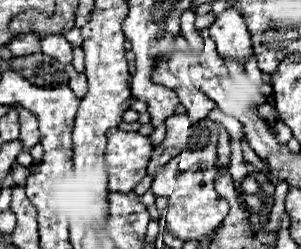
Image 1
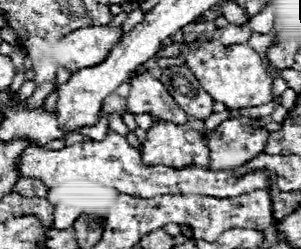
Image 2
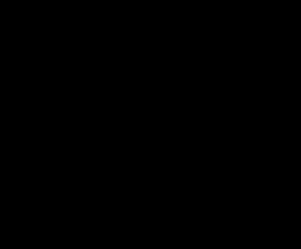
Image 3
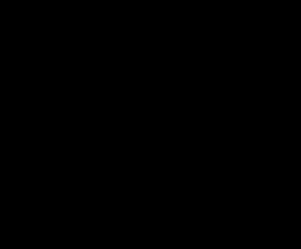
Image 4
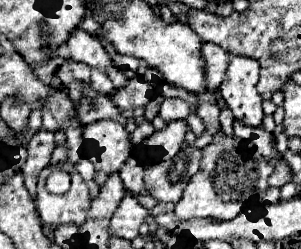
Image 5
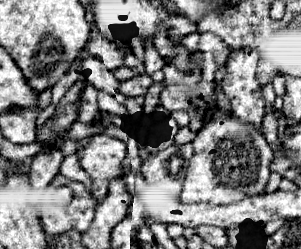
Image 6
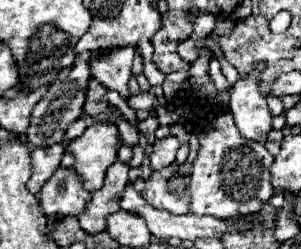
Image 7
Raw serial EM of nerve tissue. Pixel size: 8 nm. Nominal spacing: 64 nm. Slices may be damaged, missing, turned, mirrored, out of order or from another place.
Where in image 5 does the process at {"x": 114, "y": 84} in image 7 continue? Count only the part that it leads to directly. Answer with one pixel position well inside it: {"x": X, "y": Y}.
{"x": 85, "y": 48}

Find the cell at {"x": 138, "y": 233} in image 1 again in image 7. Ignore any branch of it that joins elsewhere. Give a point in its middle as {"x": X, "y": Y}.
{"x": 126, "y": 229}

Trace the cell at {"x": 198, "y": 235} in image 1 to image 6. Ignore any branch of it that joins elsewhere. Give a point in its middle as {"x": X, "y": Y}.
{"x": 232, "y": 161}

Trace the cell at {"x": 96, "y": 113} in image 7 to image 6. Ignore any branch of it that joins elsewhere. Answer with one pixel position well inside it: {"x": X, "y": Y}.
{"x": 88, "y": 103}

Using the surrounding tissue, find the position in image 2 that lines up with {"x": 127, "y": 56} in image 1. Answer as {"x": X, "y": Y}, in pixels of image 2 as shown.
{"x": 70, "y": 146}

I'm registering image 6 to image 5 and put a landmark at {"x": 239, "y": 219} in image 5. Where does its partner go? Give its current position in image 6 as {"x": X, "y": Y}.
{"x": 237, "y": 206}

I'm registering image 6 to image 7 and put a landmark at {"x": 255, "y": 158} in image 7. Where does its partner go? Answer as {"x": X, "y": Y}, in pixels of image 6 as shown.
{"x": 253, "y": 145}

